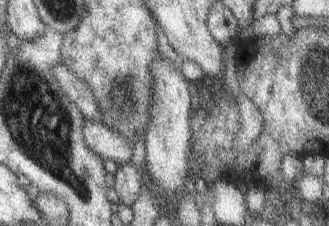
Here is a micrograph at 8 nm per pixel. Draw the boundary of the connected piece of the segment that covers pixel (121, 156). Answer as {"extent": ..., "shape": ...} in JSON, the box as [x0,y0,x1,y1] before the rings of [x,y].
{"extent":[82,119,133,164],"shape":[[[83,119],[82,142],[94,155],[103,160],[110,160],[114,164],[129,163],[133,145],[128,144],[118,132],[106,128],[98,121]]]}

